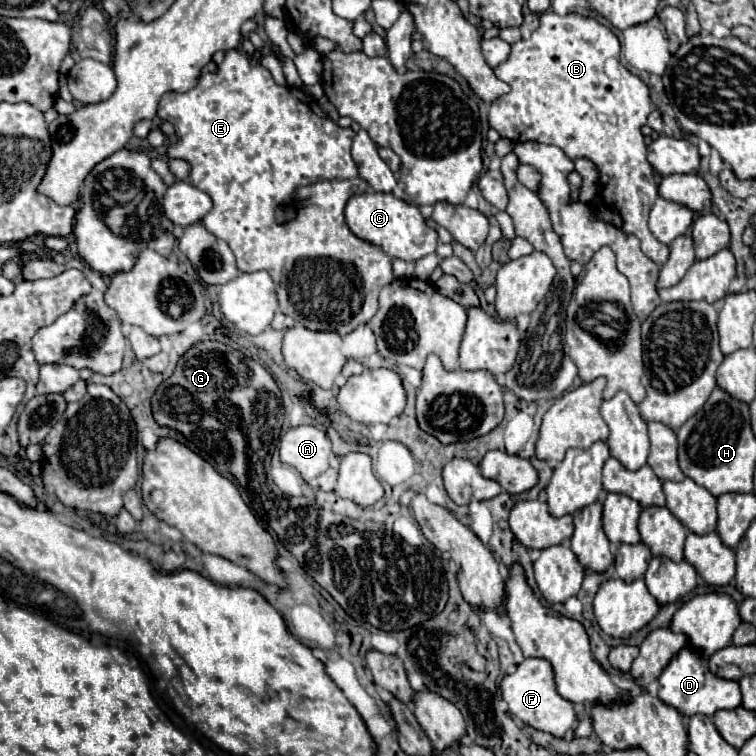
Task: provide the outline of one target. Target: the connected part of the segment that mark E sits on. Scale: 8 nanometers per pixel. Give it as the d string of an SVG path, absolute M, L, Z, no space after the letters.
M230 50L226 52L224 62L218 66L218 74L202 74L200 82L196 88L178 94L178 92L168 92L166 96L162 96L160 104L158 104L158 116L166 122L172 122L178 134L178 142L168 146L168 158L182 158L190 164L190 182L200 188L202 192L206 192L212 202L214 208L210 210L210 214L204 216L202 224L208 232L212 232L214 236L222 238L228 242L230 250L236 256L238 268L242 272L258 272L258 270L266 270L272 280L276 282L276 290L278 290L278 302L280 308L286 316L290 316L296 324L302 324L304 328L310 328L314 332L338 332L340 336L350 334L352 330L356 330L360 324L368 324L374 316L374 312L378 310L378 292L392 282L392 260L376 246L356 238L350 228L346 226L344 220L344 206L348 202L350 196L358 194L358 192L366 192L368 184L358 176L356 164L350 156L350 144L354 138L354 130L352 128L340 128L322 108L320 104L310 96L304 94L300 88L286 88L286 86L278 86L274 82L274 78L270 76L270 72L264 66L252 66L248 56L242 50Z

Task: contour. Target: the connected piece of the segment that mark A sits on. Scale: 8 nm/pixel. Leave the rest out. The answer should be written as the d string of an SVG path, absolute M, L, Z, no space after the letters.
M296 426L280 436L280 462L296 468L310 482L328 470L332 442L316 426Z

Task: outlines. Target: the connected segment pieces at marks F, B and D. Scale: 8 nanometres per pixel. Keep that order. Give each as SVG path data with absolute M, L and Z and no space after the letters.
M526 658L514 674L502 678L500 692L502 692L502 698L508 702L508 710L518 720L522 720L524 724L528 724L536 730L544 730L556 738L564 738L576 726L578 718L576 718L574 704L564 700L562 696L558 696L556 684L554 684L554 672L552 672L548 660Z
M548 10L540 14L538 30L532 32L530 38L522 38L512 44L508 60L502 62L494 72L500 80L508 82L512 90L490 104L490 128L512 142L532 140L556 144L566 156L592 160L600 172L602 188L612 180L612 210L622 216L622 230L640 238L642 252L648 258L658 264L666 262L668 248L660 244L648 228L648 214L654 200L658 198L658 186L654 182L654 170L646 160L646 144L640 130L646 124L652 102L648 86L620 64L620 42L614 32L592 18L584 18L580 14L558 16Z
M684 646L676 654L676 658L668 664L668 668L658 678L658 682L660 682L658 698L664 704L676 708L686 718L690 718L694 714L704 714L704 716L710 716L712 718L718 710L734 710L742 702L738 682L724 680L724 678L714 676L706 668L706 660L700 656L700 652L698 650L692 650L690 646Z

